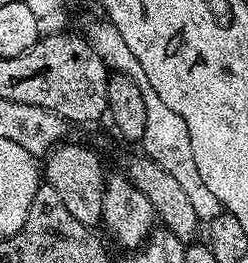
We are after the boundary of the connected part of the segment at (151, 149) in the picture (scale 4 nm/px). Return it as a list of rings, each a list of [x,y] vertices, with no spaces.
[[[98,18],[88,19],[80,27],[81,33],[88,45],[105,60],[111,71],[132,76],[132,81],[139,86],[141,94],[144,95],[144,108],[148,108],[148,121],[144,124],[144,136],[140,146],[141,149],[146,149],[143,150],[145,157],[160,164],[160,168],[164,168],[164,172],[168,172],[184,187],[184,192],[188,195],[192,208],[196,208],[196,216],[199,220],[215,218],[218,214],[223,213],[222,205],[220,200],[216,200],[216,196],[212,196],[212,191],[204,185],[204,180],[200,180],[200,172],[196,172],[196,160],[192,156],[188,124],[184,124],[184,120],[180,120],[180,116],[176,116],[176,112],[172,112],[172,108],[168,108],[168,104],[164,104],[164,100],[160,100],[160,96],[156,96],[156,88],[152,88],[140,60],[136,60],[132,48],[128,48],[124,36],[120,36],[120,32],[116,32],[116,28],[108,20]]]

